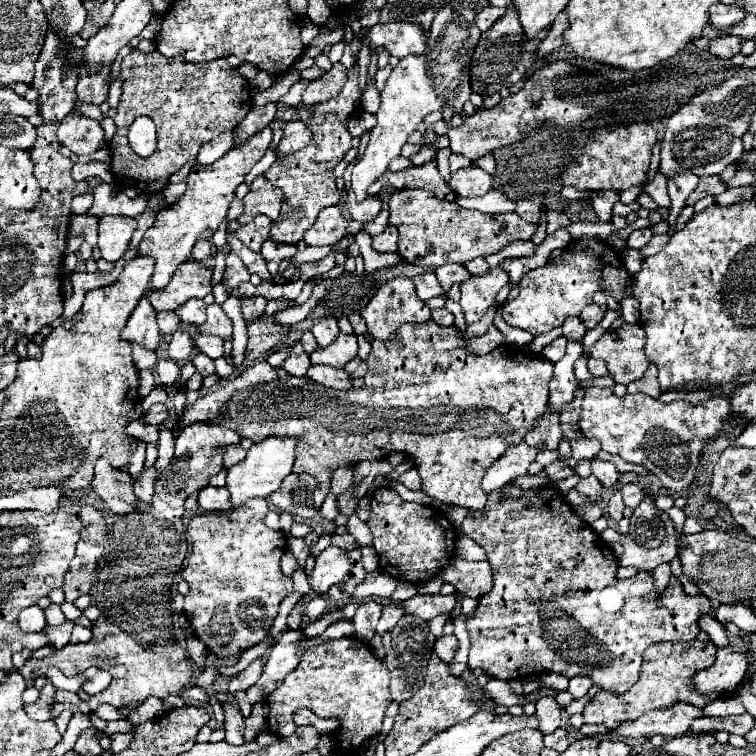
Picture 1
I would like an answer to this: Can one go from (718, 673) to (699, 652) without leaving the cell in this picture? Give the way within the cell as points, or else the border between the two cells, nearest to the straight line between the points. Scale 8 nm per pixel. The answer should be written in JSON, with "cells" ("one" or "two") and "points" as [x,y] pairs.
{"cells":"two","points":[[718,649],[716,662],[710,665],[710,668],[697,672],[693,682],[695,688],[703,696],[711,695],[713,692],[723,694]]}

